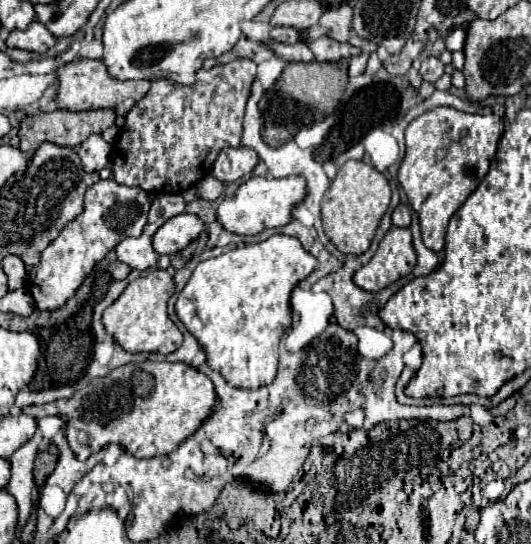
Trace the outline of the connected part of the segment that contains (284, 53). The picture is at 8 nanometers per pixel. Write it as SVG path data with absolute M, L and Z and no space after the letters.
M267 42L267 46L277 54L277 56L281 56L281 58L285 58L287 62L309 62L309 60L313 60L313 52L305 46L305 42L297 42L297 44L293 44L293 46L289 46L289 44L277 44L277 42Z

